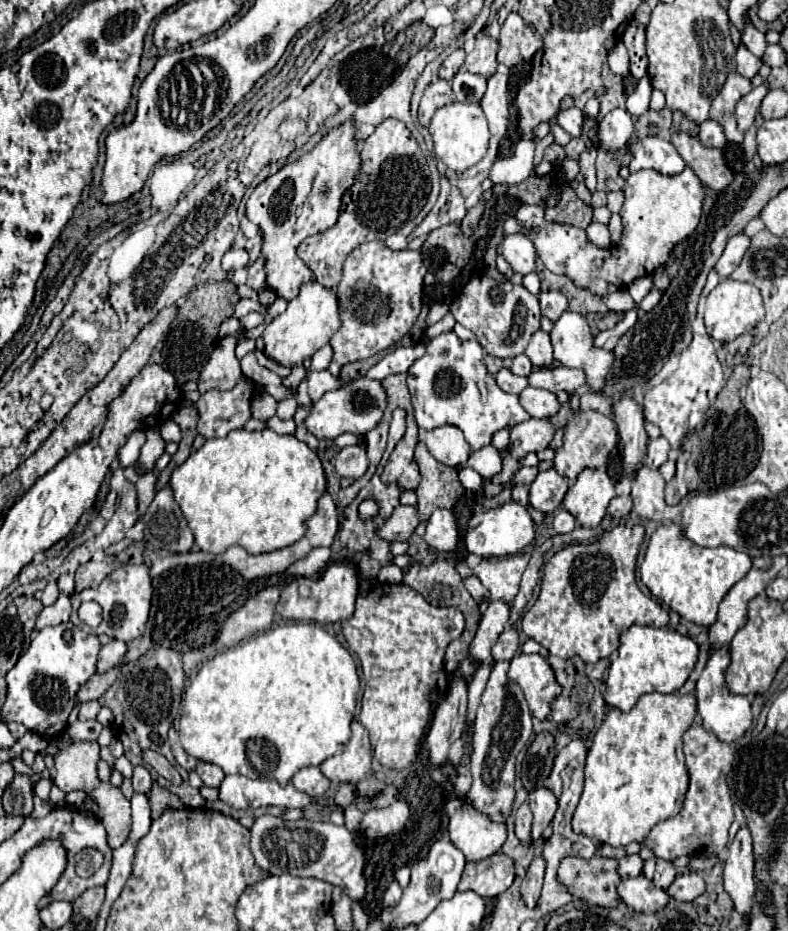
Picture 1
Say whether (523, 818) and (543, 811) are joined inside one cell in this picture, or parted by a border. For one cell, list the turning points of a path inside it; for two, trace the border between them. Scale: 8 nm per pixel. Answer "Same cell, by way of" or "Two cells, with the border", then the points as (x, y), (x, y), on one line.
Two cells, with the border (527, 802), (527, 806), (530, 806), (531, 814), (533, 814), (531, 836), (534, 843)

